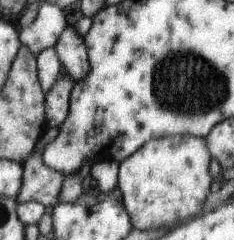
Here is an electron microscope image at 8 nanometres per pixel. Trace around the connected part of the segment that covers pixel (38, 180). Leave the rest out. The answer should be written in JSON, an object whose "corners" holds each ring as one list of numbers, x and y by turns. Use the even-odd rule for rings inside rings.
{"corners":[[58,127,48,128,38,139,31,156,23,163,22,185,16,195,18,203,38,202,45,207,58,205,58,195,65,177,50,169,42,157,46,145,54,141,58,132]]}

